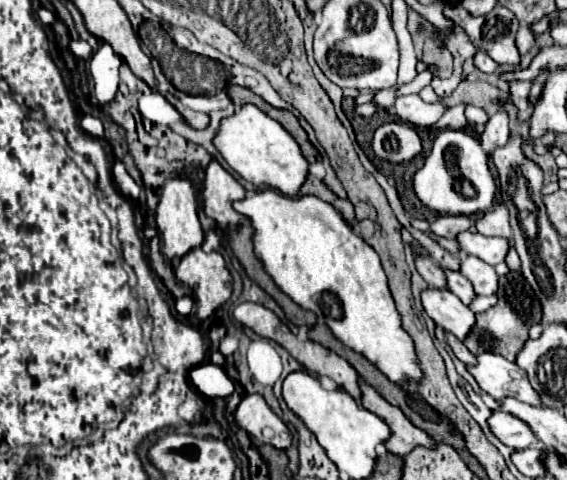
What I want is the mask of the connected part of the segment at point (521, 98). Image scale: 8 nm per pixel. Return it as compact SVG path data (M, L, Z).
M512 82L510 86L510 98L520 110L520 120L530 118L532 106L528 102L528 92L530 92L530 82Z

